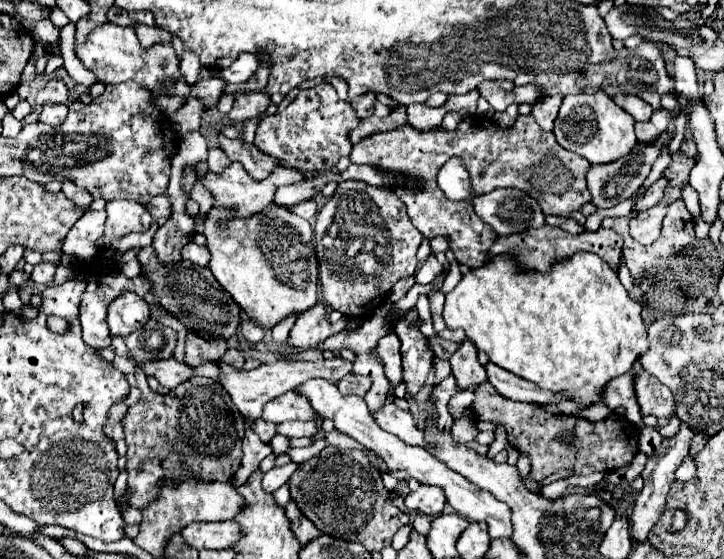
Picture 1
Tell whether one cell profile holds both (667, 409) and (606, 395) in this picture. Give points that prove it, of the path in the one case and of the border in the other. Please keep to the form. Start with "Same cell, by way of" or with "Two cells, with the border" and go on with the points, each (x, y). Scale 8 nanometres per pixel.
Two cells, with the border (632, 371), (634, 372), (633, 388), (636, 394), (638, 407), (640, 408), (640, 413), (642, 414), (642, 417)

